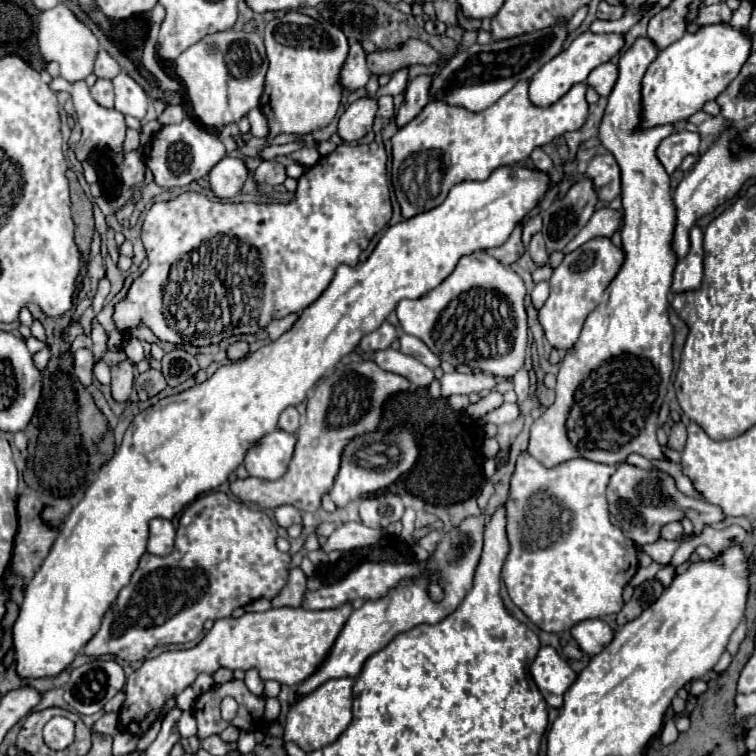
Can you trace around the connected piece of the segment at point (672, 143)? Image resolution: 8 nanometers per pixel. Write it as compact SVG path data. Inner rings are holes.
M683 129L683 131L663 139L659 149L657 149L657 155L659 155L659 161L663 163L665 171L673 173L687 155L697 157L699 147L701 147L701 135Z

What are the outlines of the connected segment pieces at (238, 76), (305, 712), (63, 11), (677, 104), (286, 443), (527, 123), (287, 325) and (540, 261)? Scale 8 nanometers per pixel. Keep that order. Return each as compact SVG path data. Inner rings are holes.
M235 29L213 33L177 57L175 73L181 77L193 111L201 123L219 131L259 107L267 73L263 39L257 33L243 33Z
M351 677L329 679L323 685L319 685L315 691L311 691L309 695L293 701L289 705L283 739L297 743L305 753L323 749L325 745L333 743L351 723L351 703L353 703L351 689L353 689Z
M57 5L57 7L41 13L37 43L39 43L41 57L47 63L51 63L51 61L59 63L59 77L63 77L69 83L83 81L83 79L87 79L87 75L93 73L93 63L101 49L97 37L65 5Z
M711 23L701 25L695 33L685 33L679 41L671 43L649 65L645 77L643 77L643 121L641 127L655 127L665 123L677 123L683 119L689 119L693 113L701 111L701 107L721 95L727 85L737 77L741 67L751 55L751 41L753 37L747 33L747 29L733 29L729 23Z
M275 429L259 439L255 447L251 447L245 455L245 469L251 477L259 479L279 479L293 457L295 447L295 435Z
M517 81L513 89L509 89L501 99L497 99L493 105L487 109L473 113L467 111L465 107L449 105L445 101L431 101L423 107L423 111L409 121L405 127L401 127L391 143L393 143L393 169L391 169L391 183L395 189L395 197L401 205L403 217L413 217L417 213L423 213L427 209L433 209L433 205L441 205L445 201L449 189L465 179L469 181L485 181L497 167L503 165L515 165L531 155L535 147L543 147L551 143L555 137L567 133L567 131L577 131L585 119L587 119L587 101L585 101L585 91L587 83L577 83L573 85L557 103L549 107L537 107L529 101L527 93L529 81Z
M287 315L287 317L283 317L283 319L271 321L271 323L265 327L265 331L267 331L269 339L279 339L285 331L291 329L291 325L293 325L295 321L297 321L297 315Z
M541 233L533 235L533 239L531 239L531 243L529 243L529 249L527 249L527 251L529 251L529 255L531 255L531 259L533 259L533 263L535 263L537 267L545 265L545 263L547 263L547 259L549 259Z

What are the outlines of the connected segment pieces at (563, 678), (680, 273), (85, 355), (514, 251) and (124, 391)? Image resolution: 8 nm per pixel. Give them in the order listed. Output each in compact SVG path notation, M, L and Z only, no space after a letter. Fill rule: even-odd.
M549 645L541 647L535 661L529 667L541 695L551 707L563 705L563 695L575 681L577 673L569 667L569 663Z
M699 227L691 229L691 249L685 259L677 261L673 273L673 293L695 291L703 281L703 231Z
M79 349L75 351L75 373L79 377L79 381L87 387L93 381L93 367L95 367L95 357L91 353L91 349Z
M517 225L511 233L511 237L501 245L501 247L495 247L495 249L487 249L487 253L495 259L499 259L503 265L511 265L515 263L523 253L525 253L525 247L521 243L521 225Z
M129 361L119 363L111 369L111 393L117 401L129 399L133 387L133 365Z

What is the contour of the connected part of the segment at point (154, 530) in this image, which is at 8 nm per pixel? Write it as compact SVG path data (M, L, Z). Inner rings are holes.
M153 519L149 523L147 551L153 555L169 555L173 551L175 527L169 519Z

